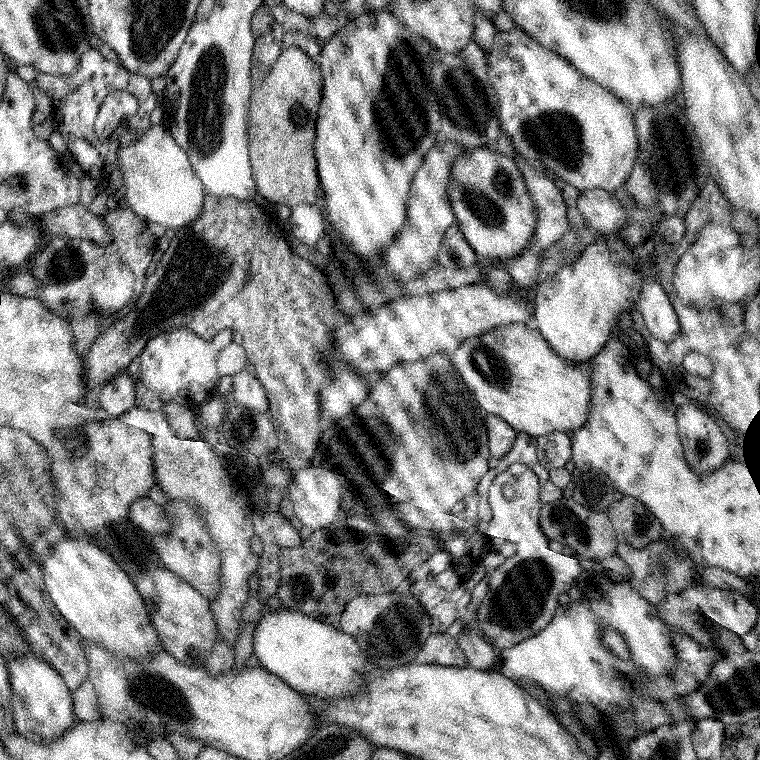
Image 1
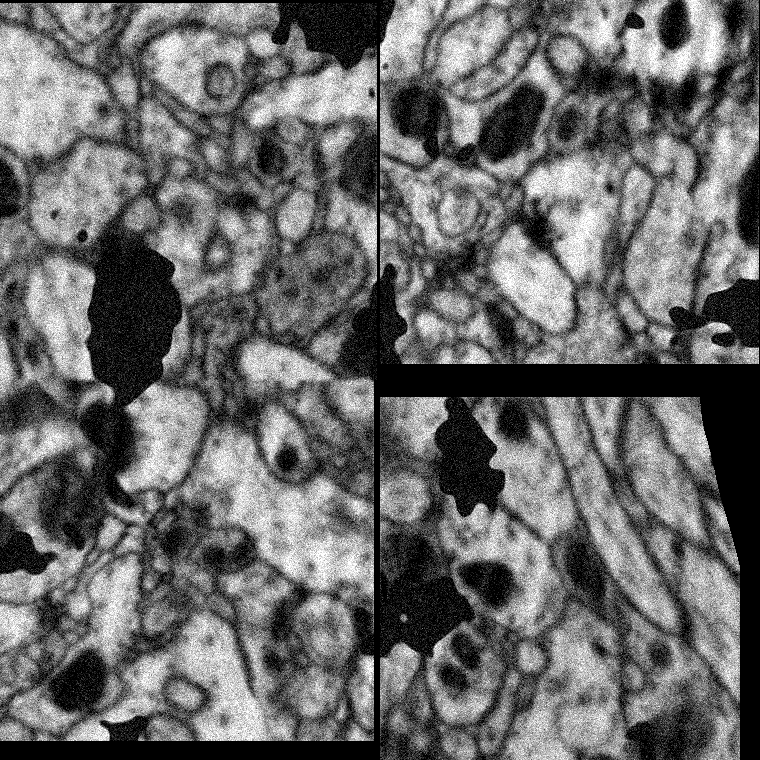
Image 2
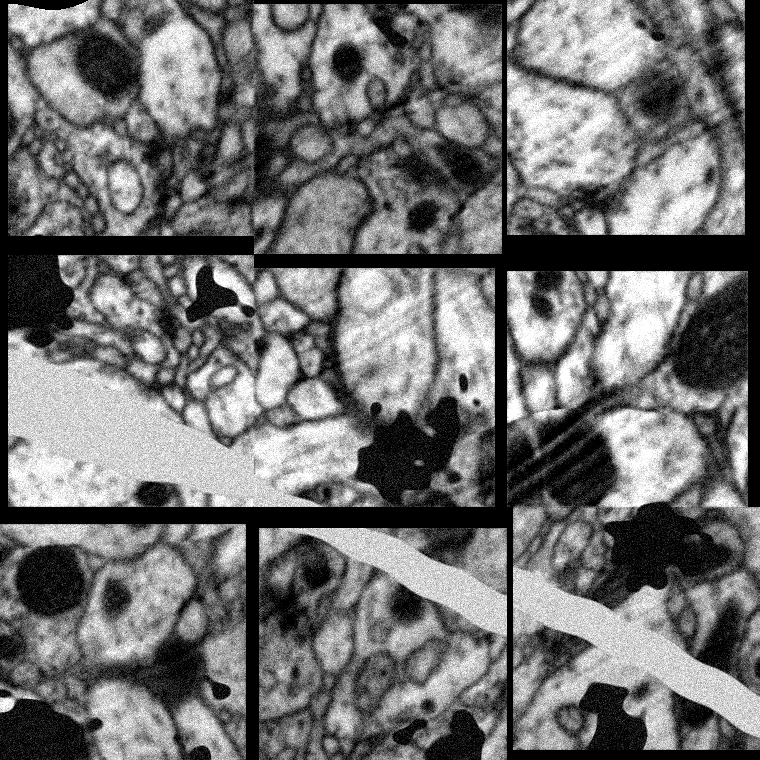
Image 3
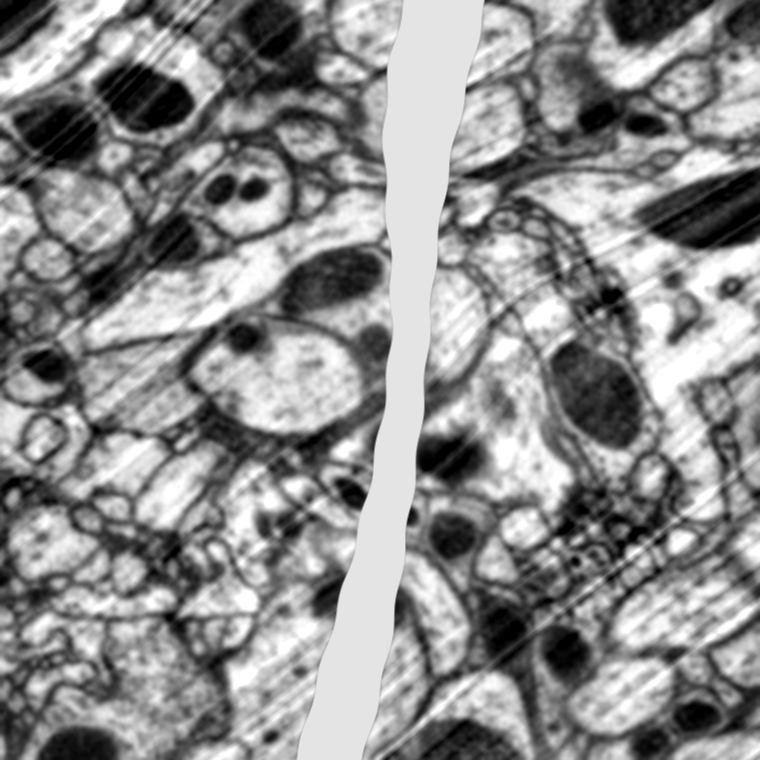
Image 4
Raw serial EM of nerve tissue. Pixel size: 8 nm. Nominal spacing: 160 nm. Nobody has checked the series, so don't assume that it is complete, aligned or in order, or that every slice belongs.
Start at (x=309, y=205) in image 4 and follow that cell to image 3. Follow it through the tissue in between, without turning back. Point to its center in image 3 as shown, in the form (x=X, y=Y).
(x=538, y=389)

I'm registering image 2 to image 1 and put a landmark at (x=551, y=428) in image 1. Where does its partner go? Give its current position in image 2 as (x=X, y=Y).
(x=143, y=485)

